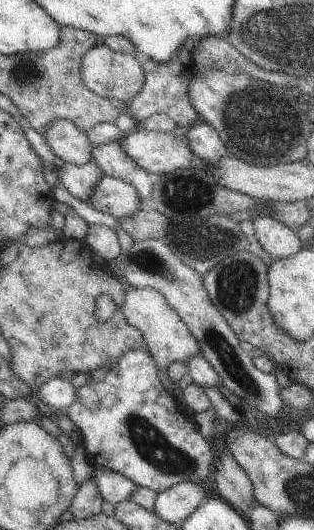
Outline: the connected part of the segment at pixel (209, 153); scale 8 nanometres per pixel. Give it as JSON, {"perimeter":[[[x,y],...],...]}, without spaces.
{"perimeter":[[[201,119],[195,121],[187,132],[189,146],[197,159],[205,161],[209,167],[215,167],[221,157],[228,155],[227,147],[214,127]]]}

